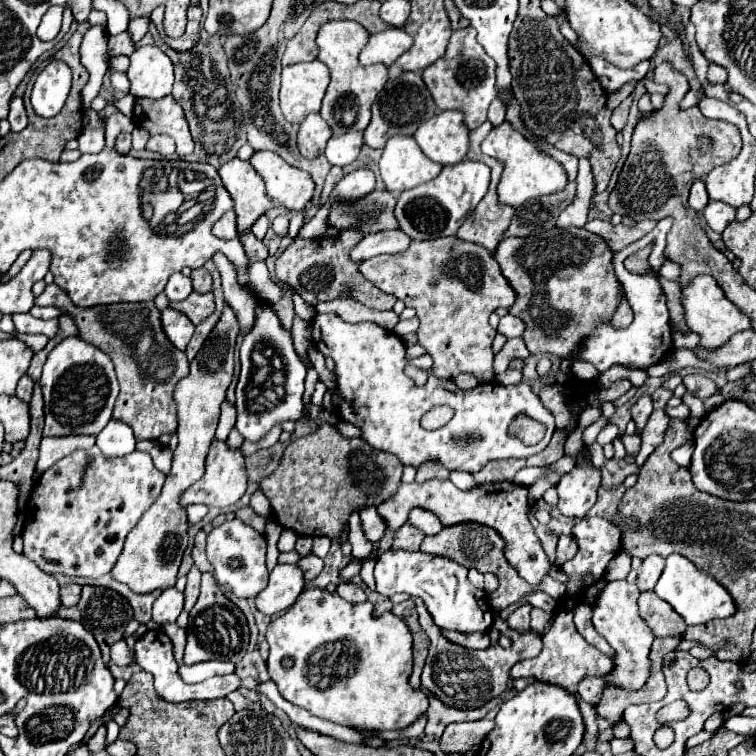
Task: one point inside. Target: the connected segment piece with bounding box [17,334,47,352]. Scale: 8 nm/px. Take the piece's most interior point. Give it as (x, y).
(36, 344)

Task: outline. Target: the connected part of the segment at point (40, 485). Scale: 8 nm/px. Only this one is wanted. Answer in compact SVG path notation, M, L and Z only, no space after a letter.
M97 446L89 450L75 450L73 454L55 462L35 482L27 502L27 522L23 528L23 554L33 560L47 574L99 578L111 572L115 560L123 550L127 534L133 530L143 512L157 500L165 482L165 474L153 466L145 452L131 452L121 458L105 458Z

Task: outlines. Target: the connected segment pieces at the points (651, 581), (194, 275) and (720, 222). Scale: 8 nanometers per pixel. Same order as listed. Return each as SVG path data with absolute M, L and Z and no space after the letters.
M647 556L643 564L639 566L639 576L637 576L637 588L643 590L653 590L661 572L663 572L665 560L661 556Z
M197 268L191 272L191 282L195 292L211 292L213 290L213 280L211 274L205 268Z
M709 202L705 206L705 210L701 210L701 216L705 218L707 226L715 232L723 232L723 228L733 222L735 218L735 210L727 208L727 204L719 204L719 202Z

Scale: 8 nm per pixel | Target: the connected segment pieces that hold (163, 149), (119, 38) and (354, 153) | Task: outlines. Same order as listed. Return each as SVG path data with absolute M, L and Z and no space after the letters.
M161 134L161 136L151 136L149 142L147 142L147 150L159 152L159 154L167 156L167 154L173 154L173 152L175 152L175 142L173 142L169 136L165 136L165 134Z
M127 32L109 38L109 54L111 54L111 56L119 56L119 54L131 56L131 52L135 52L135 44L133 44L133 40L129 38Z
M345 132L341 136L333 136L327 142L325 156L333 166L347 166L357 160L363 146L363 132Z

